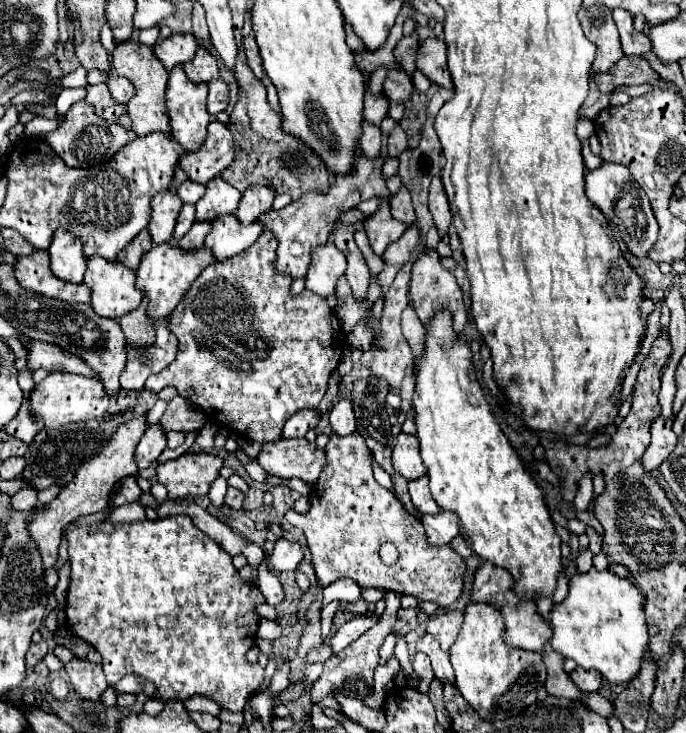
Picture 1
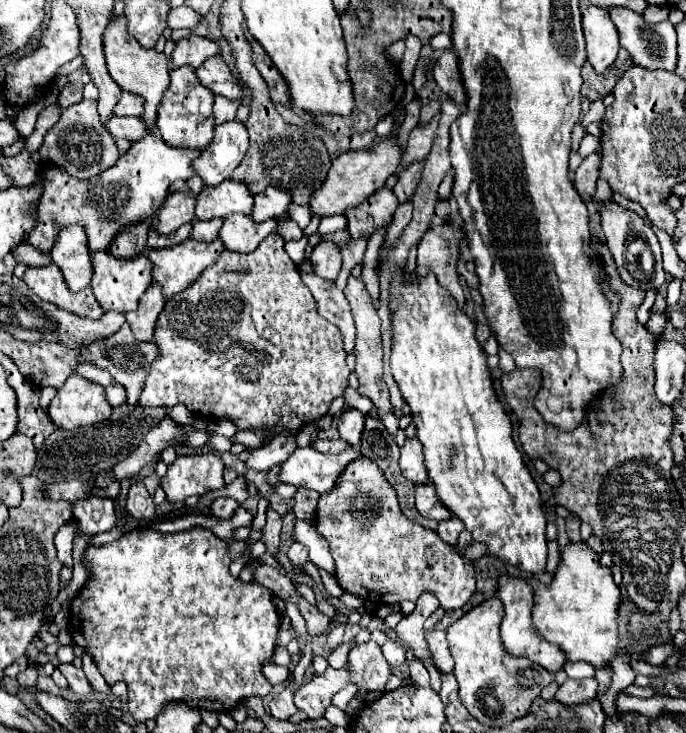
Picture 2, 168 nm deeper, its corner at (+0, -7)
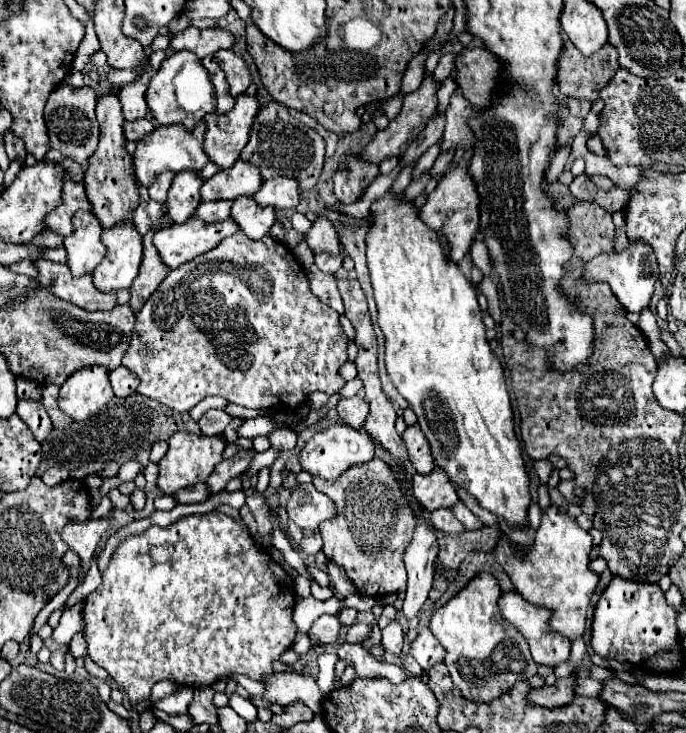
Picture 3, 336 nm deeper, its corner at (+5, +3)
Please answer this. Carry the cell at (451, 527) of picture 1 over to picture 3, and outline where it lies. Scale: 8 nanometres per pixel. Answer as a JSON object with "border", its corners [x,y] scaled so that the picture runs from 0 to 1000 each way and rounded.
{"border":[[[641,693],[627,698],[627,709],[633,715],[633,720],[650,731],[665,731],[676,726],[676,715],[665,709],[665,704],[659,701],[656,693]]]}

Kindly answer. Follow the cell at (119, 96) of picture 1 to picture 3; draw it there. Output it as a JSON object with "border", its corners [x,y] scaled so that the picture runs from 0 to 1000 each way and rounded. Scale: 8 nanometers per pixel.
{"border":[[[201,109],[184,115],[178,123],[175,123],[175,139],[178,139],[178,150],[181,150],[181,161],[184,164],[204,164],[204,161],[213,161],[216,156],[216,142],[210,136],[210,128],[213,128],[213,117]]]}

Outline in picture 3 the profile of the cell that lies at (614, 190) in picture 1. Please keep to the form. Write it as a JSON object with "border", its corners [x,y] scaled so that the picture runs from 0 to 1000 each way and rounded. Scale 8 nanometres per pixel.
{"border":[[[918,330],[918,336],[907,347],[892,344],[889,349],[886,347],[869,349],[863,357],[851,363],[854,385],[869,385],[869,382],[886,385],[895,404],[904,409],[904,415],[915,426],[927,426],[927,428],[936,428],[948,417],[948,407],[950,407],[959,377],[962,377],[962,366],[959,366],[956,349],[950,347],[950,338],[933,336],[933,330]]]}

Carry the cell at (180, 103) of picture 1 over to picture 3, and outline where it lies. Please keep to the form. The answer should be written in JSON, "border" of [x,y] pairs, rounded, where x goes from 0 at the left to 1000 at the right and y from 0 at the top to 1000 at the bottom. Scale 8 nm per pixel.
{"border":[[[254,71],[236,85],[233,95],[216,115],[213,139],[233,169],[268,169],[274,177],[280,177],[300,156],[315,150],[315,128],[306,101],[292,79],[280,71]]]}

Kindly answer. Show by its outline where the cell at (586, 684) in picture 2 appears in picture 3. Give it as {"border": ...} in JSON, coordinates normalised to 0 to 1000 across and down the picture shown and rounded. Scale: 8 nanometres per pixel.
{"border":[[[816,925],[808,936],[793,936],[784,941],[773,941],[767,958],[773,963],[793,963],[793,966],[813,966],[825,963],[837,955],[834,925]]]}

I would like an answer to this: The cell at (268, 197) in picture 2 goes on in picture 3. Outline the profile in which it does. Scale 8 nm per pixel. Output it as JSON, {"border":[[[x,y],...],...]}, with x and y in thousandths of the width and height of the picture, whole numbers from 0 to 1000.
{"border":[[[402,240],[382,251],[382,256],[370,265],[370,273],[379,281],[397,281],[405,286],[423,286],[434,281],[434,246],[420,240]]]}

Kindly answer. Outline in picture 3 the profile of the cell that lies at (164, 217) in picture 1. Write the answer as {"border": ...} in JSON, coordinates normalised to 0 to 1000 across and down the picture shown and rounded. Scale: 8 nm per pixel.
{"border":[[[268,232],[257,237],[242,273],[242,289],[251,297],[251,303],[254,300],[268,303],[286,289],[289,278],[294,276],[292,270],[294,251],[297,251],[297,243],[286,232]]]}

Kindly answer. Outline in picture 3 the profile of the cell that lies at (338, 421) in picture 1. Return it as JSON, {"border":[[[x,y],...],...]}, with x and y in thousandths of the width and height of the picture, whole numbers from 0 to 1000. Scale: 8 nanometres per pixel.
{"border":[[[525,540],[496,546],[490,559],[493,559],[493,568],[499,570],[499,576],[513,581],[513,584],[519,584],[519,587],[528,584],[531,570],[536,568],[536,551]]]}

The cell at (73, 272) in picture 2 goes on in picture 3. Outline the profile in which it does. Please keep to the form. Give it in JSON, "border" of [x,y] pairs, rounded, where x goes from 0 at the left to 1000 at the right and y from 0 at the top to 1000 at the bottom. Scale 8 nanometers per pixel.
{"border":[[[117,286],[117,292],[111,292],[111,314],[105,322],[93,325],[99,363],[108,377],[134,374],[137,366],[152,355],[155,336],[146,327],[149,314],[146,300],[134,289]]]}

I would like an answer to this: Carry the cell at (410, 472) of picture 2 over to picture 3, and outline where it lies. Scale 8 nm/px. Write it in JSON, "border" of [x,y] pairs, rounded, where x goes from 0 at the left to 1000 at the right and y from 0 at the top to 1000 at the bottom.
{"border":[[[609,578],[595,581],[592,589],[586,592],[586,598],[592,603],[603,641],[609,647],[627,647],[636,636],[633,636],[633,625],[630,625],[630,617],[627,617],[627,606],[618,598],[618,589],[612,587],[612,581]]]}

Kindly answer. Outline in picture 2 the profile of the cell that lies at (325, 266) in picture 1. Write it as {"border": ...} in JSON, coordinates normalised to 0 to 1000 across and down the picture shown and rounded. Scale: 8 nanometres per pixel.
{"border":[[[471,327],[468,333],[459,336],[450,355],[462,377],[480,385],[491,382],[491,374],[497,368],[497,341],[491,338],[491,333],[485,333],[483,327]]]}

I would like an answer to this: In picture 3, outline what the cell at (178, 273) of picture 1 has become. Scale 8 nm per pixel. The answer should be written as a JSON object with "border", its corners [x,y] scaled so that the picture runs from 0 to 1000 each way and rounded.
{"border":[[[280,295],[265,306],[251,303],[248,308],[236,311],[224,322],[224,333],[233,344],[236,357],[245,366],[257,366],[257,363],[277,357],[280,352],[309,341],[327,325],[344,319],[347,314],[350,314],[347,306],[335,297],[324,300],[324,303],[297,303],[286,295]]]}

